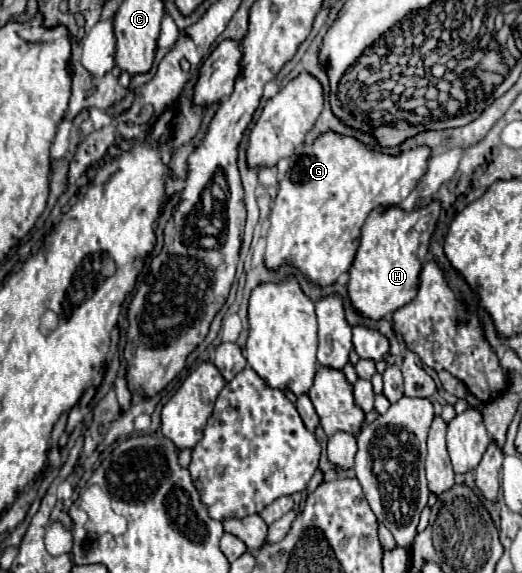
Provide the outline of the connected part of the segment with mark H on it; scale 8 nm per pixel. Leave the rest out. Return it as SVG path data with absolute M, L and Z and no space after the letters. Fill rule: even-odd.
M430 201L430 205L414 211L404 211L398 205L376 207L368 215L362 227L360 249L350 267L348 281L350 301L364 317L382 319L386 313L400 309L404 303L410 303L416 297L420 285L420 271L438 215L440 201Z

